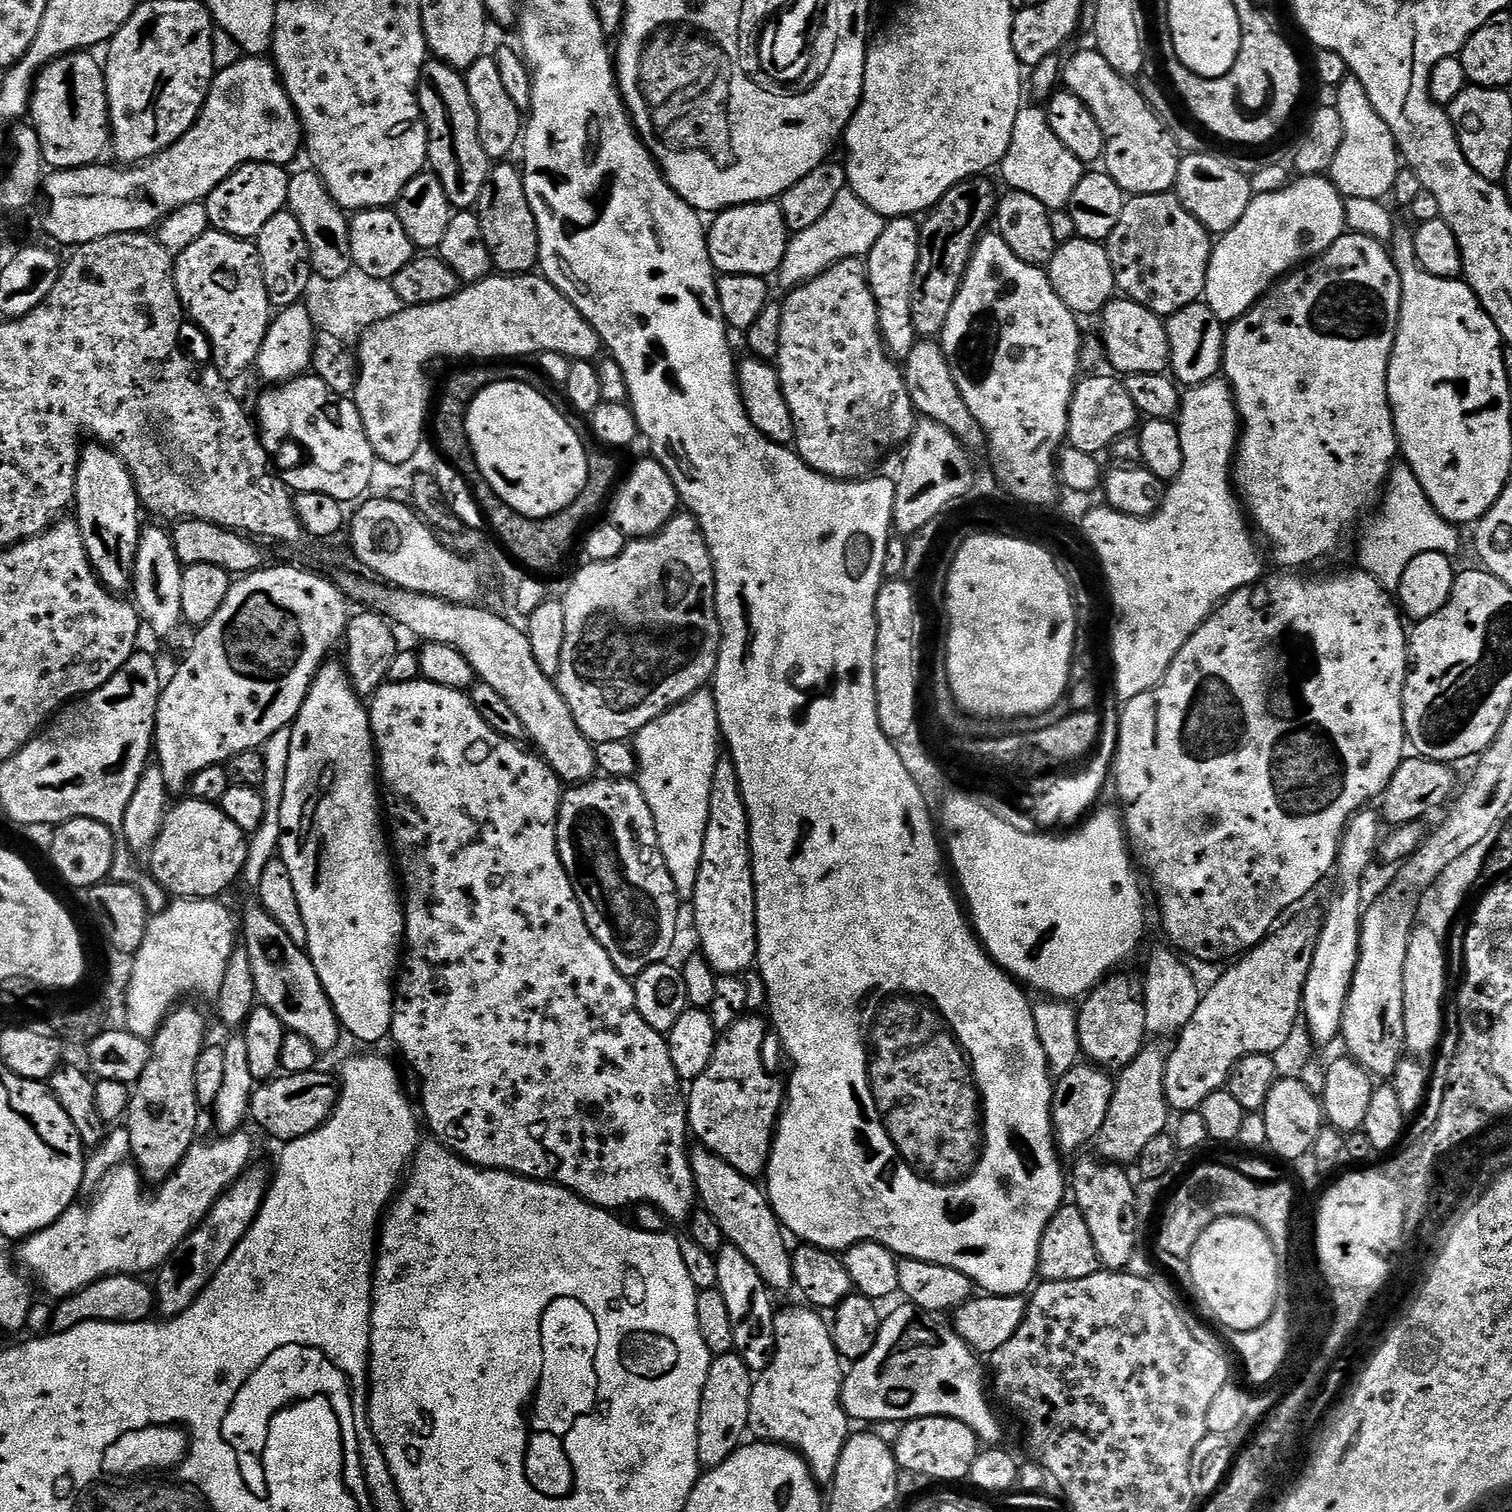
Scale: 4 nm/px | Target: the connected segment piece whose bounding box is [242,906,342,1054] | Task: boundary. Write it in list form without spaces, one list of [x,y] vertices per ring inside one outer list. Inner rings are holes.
[[[263,907],[248,908],[244,912],[243,943],[247,944],[253,967],[256,995],[272,1010],[285,1029],[302,1034],[316,1047],[317,1053],[328,1052],[342,1037],[340,1020],[332,1008],[315,966],[307,951],[291,940],[278,922]]]

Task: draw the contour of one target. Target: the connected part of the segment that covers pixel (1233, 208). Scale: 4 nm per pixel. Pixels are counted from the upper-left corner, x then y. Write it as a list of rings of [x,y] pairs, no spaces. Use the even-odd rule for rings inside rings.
[[[1196,152],[1193,156],[1185,155],[1181,159],[1174,195],[1209,234],[1223,234],[1240,221],[1242,214],[1246,214],[1253,192],[1249,177],[1245,174],[1243,176],[1234,165],[1227,164],[1220,156]]]

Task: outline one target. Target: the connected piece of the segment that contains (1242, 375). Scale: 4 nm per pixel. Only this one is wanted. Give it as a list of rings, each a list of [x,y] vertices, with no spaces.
[[[1353,231],[1336,239],[1322,255],[1283,277],[1257,300],[1249,312],[1227,325],[1222,372],[1235,394],[1236,410],[1242,421],[1238,449],[1234,454],[1234,488],[1251,523],[1255,527],[1257,524],[1261,534],[1276,547],[1276,560],[1288,567],[1285,569],[1307,569],[1304,568],[1307,564],[1316,564],[1319,560],[1326,559],[1331,552],[1338,551],[1344,531],[1363,512],[1371,513],[1381,503],[1382,493],[1400,452],[1400,442],[1396,438],[1396,423],[1392,417],[1392,403],[1388,401],[1388,367],[1399,325],[1400,271],[1395,268],[1389,249],[1381,241]]]

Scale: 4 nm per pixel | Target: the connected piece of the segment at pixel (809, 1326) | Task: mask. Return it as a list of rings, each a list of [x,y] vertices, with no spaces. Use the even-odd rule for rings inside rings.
[[[808,1306],[803,1307],[781,1307],[777,1311],[776,1347],[768,1369],[759,1373],[752,1385],[748,1430],[753,1437],[756,1435],[760,1439],[757,1441],[775,1442],[795,1450],[799,1455],[801,1452],[805,1456],[803,1459],[807,1466],[812,1470],[812,1475],[821,1485],[828,1486],[836,1477],[838,1460],[850,1435],[850,1417],[840,1398],[840,1392],[844,1389],[846,1368],[842,1363],[840,1351],[832,1340],[829,1321],[824,1321],[819,1311]]]

